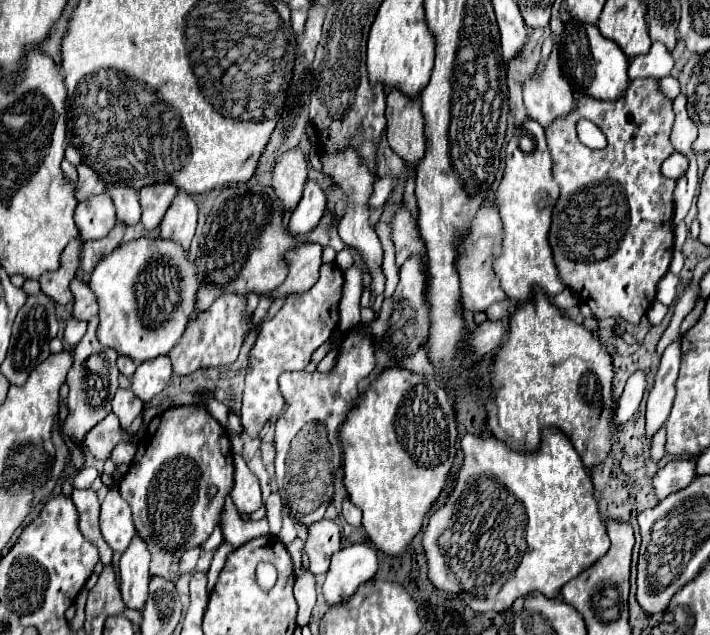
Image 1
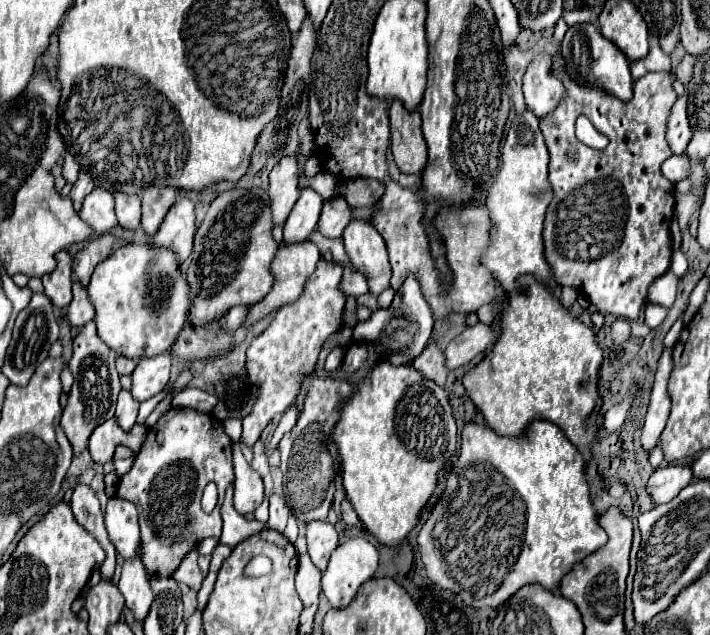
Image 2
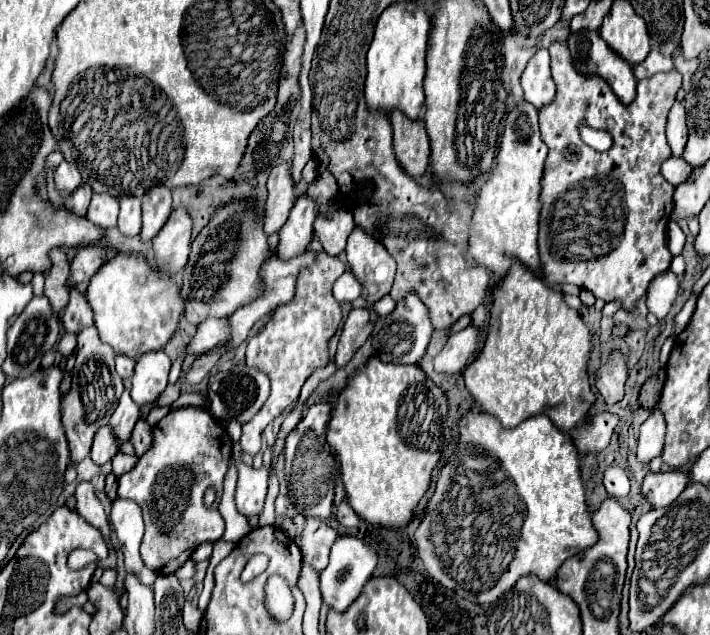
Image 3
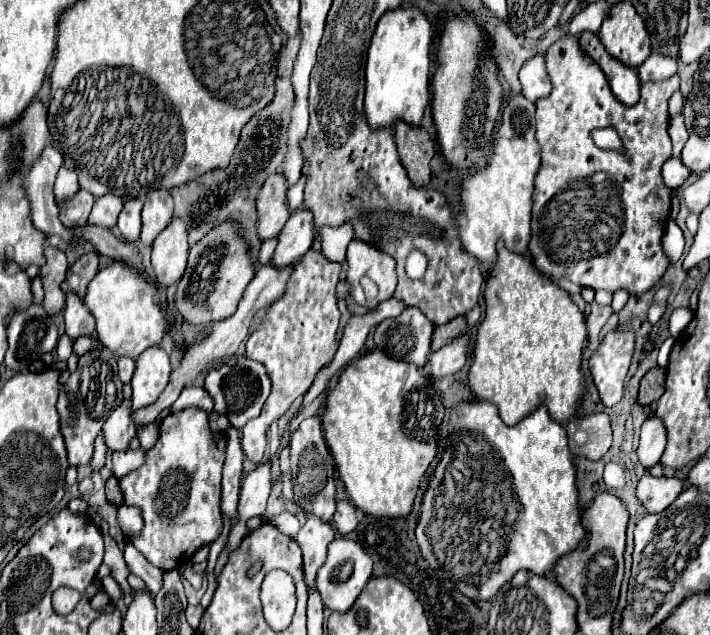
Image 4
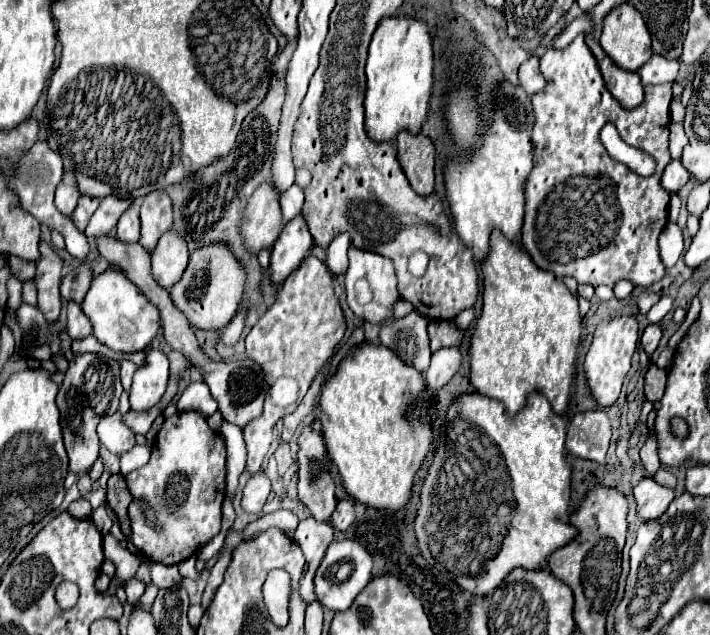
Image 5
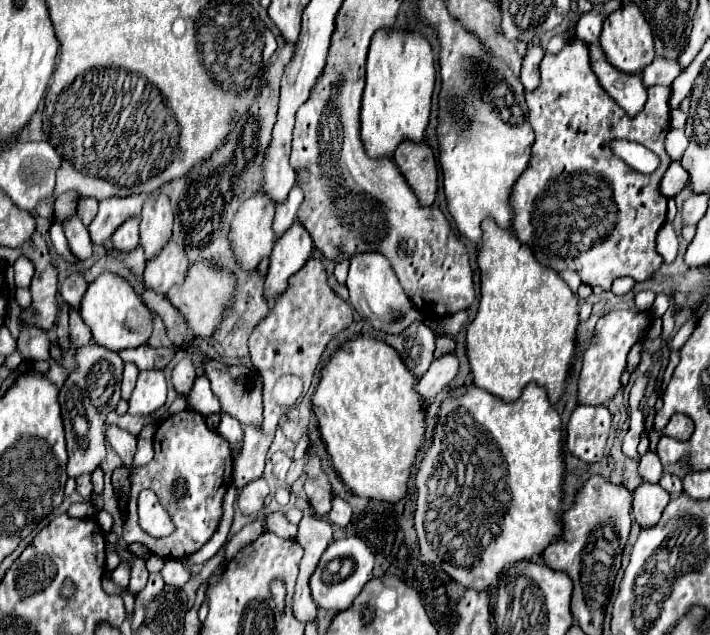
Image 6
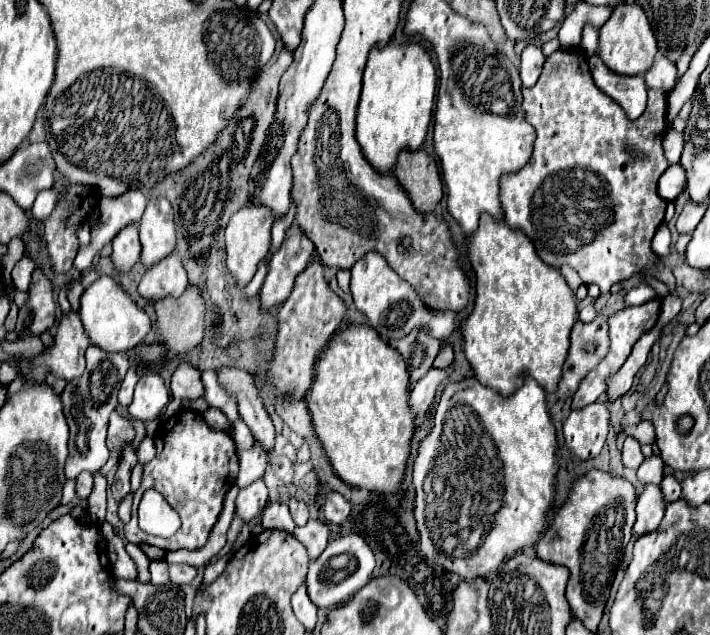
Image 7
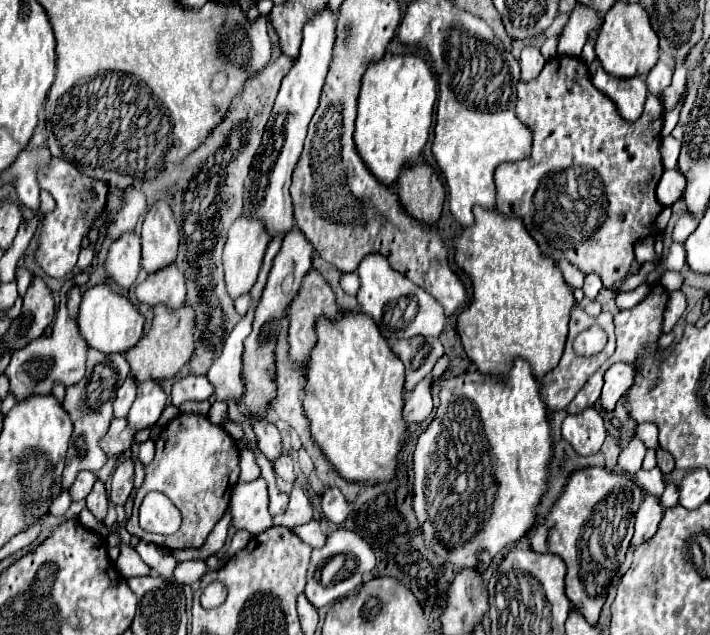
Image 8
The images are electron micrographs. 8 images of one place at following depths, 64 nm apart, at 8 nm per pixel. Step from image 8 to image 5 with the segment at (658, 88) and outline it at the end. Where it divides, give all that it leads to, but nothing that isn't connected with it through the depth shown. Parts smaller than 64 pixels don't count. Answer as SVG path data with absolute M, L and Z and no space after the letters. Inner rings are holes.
M652 56L642 68L640 68L640 78L642 84L662 84L662 82L674 82L680 70L680 62L678 60L668 60L662 56Z

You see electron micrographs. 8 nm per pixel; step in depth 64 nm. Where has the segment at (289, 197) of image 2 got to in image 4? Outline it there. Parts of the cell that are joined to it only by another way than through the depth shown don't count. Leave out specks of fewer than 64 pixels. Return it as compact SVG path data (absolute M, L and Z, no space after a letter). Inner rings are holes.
M274 174L266 178L260 192L256 194L256 216L258 216L256 234L260 242L268 238L276 238L284 228L290 216L284 204L286 190L288 190L288 184L284 184L284 178L280 174Z

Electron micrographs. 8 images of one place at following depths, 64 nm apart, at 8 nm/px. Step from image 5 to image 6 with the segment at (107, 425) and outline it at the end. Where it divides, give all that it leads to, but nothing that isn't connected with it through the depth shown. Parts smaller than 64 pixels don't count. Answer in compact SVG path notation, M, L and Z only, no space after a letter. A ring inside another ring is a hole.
M106 426L106 442L114 448L114 452L122 458L124 466L130 470L132 468L132 458L136 452L136 436L132 436L126 430Z

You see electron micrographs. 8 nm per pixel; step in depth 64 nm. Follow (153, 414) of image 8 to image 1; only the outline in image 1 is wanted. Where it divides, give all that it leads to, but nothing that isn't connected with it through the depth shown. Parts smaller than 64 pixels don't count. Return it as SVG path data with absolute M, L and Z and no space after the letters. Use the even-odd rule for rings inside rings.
M158 356L154 360L140 362L132 376L132 392L142 400L150 402L154 396L158 396L166 382L170 380L172 374L172 364L168 356Z

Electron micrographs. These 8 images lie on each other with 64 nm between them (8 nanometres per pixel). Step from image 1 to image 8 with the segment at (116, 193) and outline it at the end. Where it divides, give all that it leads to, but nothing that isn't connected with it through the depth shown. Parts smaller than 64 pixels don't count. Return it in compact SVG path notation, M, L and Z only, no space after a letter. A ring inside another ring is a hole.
M124 234L118 240L112 242L110 250L108 250L108 258L104 262L104 270L106 270L106 282L114 282L120 288L130 288L140 272L140 238L138 234Z

